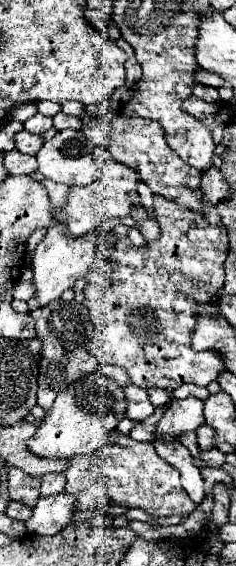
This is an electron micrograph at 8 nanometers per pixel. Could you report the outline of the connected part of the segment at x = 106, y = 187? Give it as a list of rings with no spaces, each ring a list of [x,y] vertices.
[[[96,148],[94,150],[94,160],[100,166],[102,174],[90,184],[90,186],[72,186],[68,192],[68,202],[66,208],[60,210],[58,222],[66,224],[66,234],[70,236],[84,236],[92,230],[96,230],[102,222],[110,218],[124,218],[132,214],[132,208],[140,204],[138,196],[138,172],[134,168],[128,168],[126,164],[114,160],[106,148]]]

